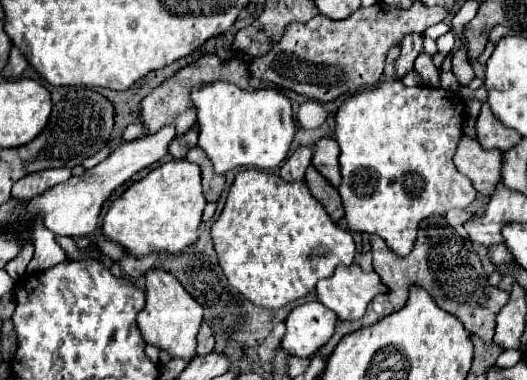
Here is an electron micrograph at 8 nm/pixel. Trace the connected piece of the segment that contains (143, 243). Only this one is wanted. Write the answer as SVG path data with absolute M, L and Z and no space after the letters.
M186 159L168 161L130 185L124 195L110 205L102 229L108 239L116 241L122 249L134 253L136 257L160 251L180 253L198 241L204 205L206 199L200 185L200 167Z

